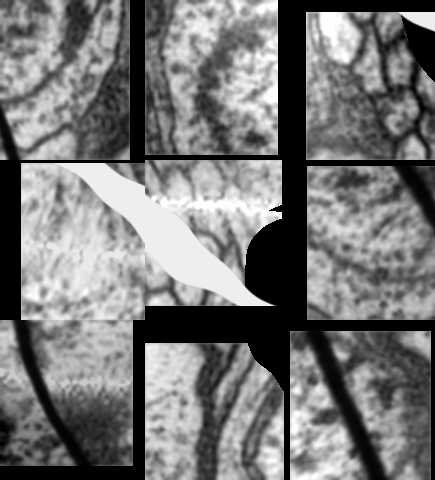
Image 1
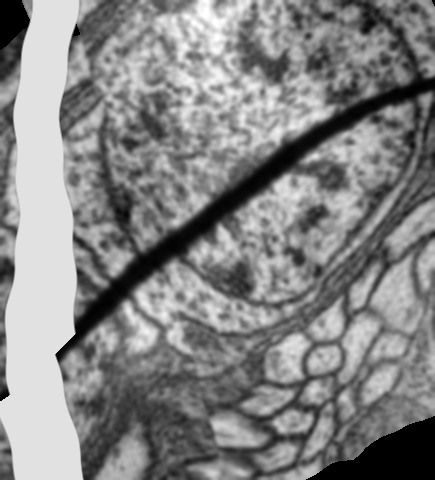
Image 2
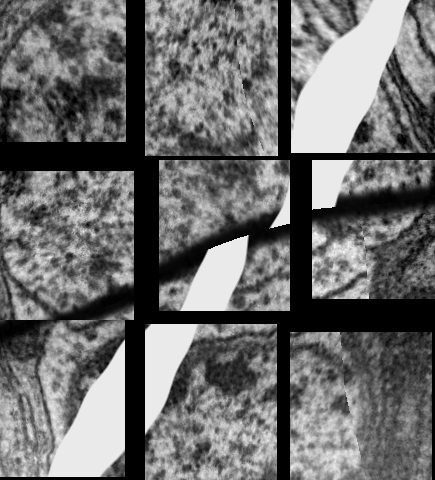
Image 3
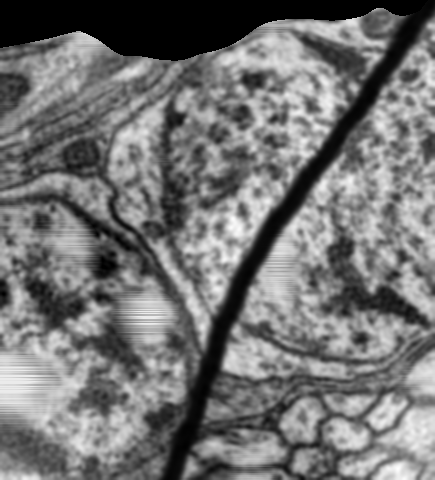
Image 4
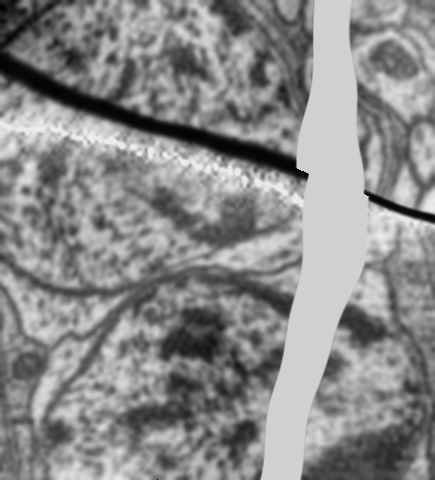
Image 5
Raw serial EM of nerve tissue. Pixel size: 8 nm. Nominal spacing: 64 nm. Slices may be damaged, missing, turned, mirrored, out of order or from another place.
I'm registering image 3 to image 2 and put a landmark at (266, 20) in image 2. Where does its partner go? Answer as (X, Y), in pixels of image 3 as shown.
(41, 66)

